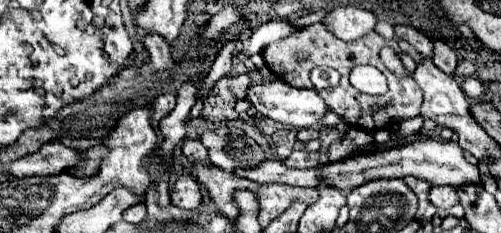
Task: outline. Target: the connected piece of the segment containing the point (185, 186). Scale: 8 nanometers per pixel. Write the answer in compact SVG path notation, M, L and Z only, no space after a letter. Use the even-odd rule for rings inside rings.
M181 176L177 182L173 182L173 186L171 186L171 202L173 202L173 206L185 208L185 210L197 210L201 200L203 200L201 188L193 178Z

